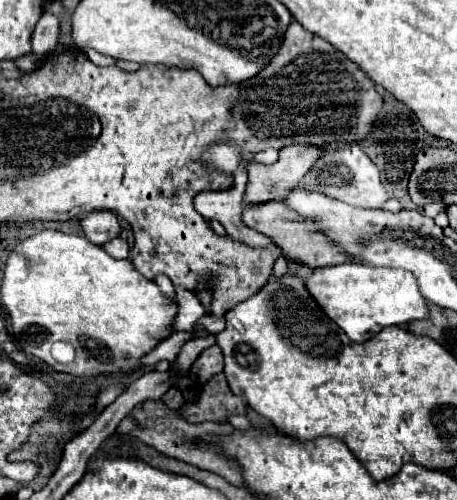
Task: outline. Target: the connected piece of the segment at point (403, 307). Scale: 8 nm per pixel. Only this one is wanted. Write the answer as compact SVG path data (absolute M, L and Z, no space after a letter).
M337 264L315 270L305 278L305 288L323 312L357 344L367 342L385 326L401 326L427 318L427 300L419 294L415 276L407 270L373 268L369 264Z

